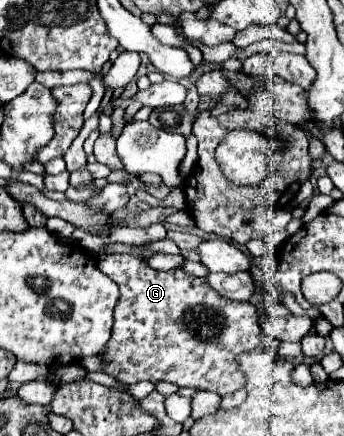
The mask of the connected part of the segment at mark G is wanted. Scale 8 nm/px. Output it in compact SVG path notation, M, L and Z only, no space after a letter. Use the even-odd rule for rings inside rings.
M106 255L98 257L96 265L120 287L120 299L114 309L114 327L108 345L104 347L102 371L114 379L134 385L138 381L168 381L178 387L196 387L230 395L244 387L244 373L236 365L236 357L242 351L254 351L260 345L260 323L252 303L232 301L218 295L208 279L194 277L184 269L156 271L144 259L134 255Z

